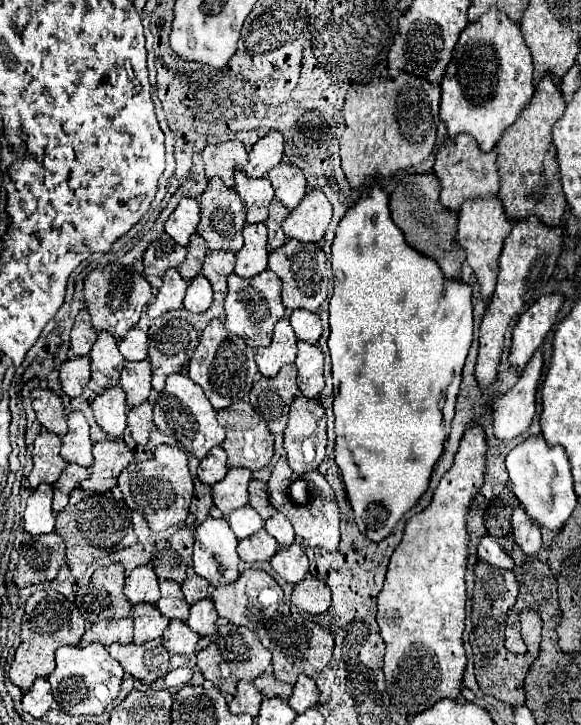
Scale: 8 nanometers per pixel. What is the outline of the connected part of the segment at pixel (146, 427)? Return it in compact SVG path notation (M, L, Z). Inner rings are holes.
M146 401L146 405L140 405L138 409L128 411L128 429L138 445L146 445L150 433L154 431L152 423L152 405Z

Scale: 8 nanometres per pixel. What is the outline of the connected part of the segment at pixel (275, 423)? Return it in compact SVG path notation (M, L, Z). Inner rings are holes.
M286 365L280 369L276 377L260 377L252 391L250 391L250 403L252 407L262 415L272 435L282 433L288 423L290 403L299 394L296 385L296 369L294 365Z

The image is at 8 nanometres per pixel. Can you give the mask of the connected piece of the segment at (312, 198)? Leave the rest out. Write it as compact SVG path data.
M312 189L298 209L290 211L282 229L286 237L298 239L302 243L316 243L324 237L332 219L332 205L322 189Z

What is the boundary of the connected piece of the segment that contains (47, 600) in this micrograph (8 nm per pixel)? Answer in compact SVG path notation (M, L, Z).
M54 589L36 591L32 597L28 597L22 617L22 629L20 629L20 645L16 649L14 661L8 671L10 683L20 687L22 691L28 691L34 679L48 677L54 671L54 651L60 645L78 645L80 637L86 631L86 621L82 621L82 615L78 613L78 607L72 599L64 597L62 593Z

